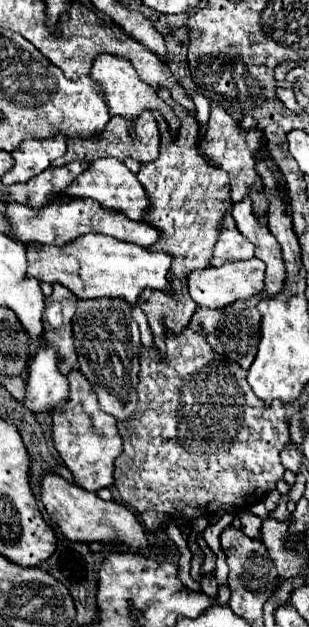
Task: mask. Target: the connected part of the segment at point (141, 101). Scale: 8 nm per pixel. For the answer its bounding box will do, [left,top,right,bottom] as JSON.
[91,54,181,138]

